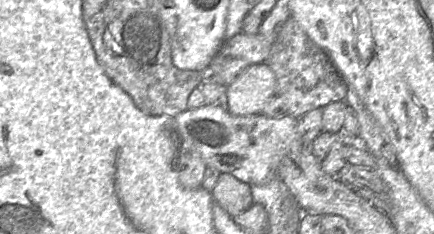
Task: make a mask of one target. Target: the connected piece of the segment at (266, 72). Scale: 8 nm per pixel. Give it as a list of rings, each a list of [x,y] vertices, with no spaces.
[[[268,63],[253,64],[227,86],[228,111],[239,116],[261,114],[267,102],[275,95],[276,77]]]

